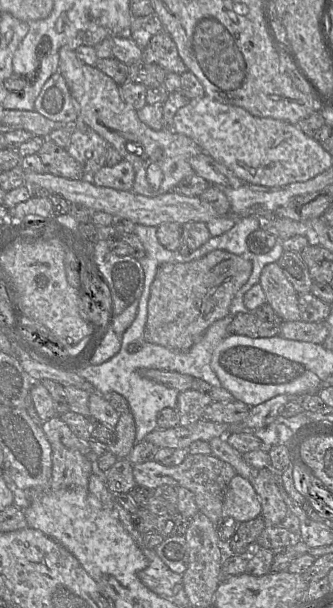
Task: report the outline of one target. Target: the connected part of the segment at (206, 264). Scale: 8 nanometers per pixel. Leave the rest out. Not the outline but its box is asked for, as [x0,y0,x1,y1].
[145,250,252,351]

